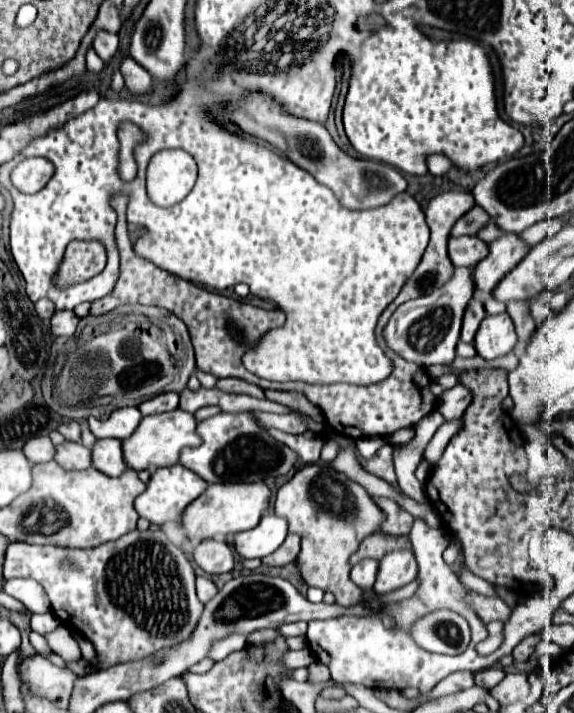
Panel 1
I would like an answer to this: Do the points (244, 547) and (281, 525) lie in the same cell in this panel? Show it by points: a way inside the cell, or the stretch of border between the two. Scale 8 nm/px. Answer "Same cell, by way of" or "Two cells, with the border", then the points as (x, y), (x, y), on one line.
Same cell, by way of (265, 539)

